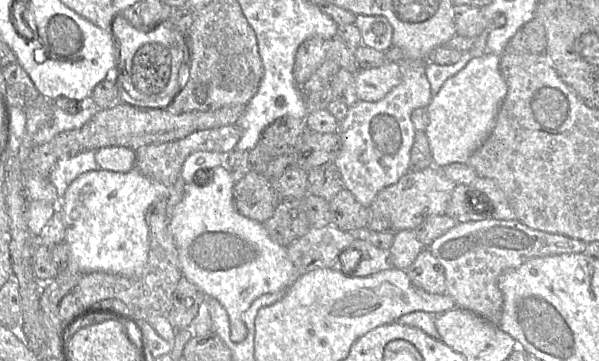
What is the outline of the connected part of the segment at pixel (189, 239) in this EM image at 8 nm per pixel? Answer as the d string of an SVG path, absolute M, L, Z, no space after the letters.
M224 166L198 170L194 182L185 184L182 200L175 207L168 225L178 253L181 273L199 287L207 297L217 299L226 309L230 320L231 340L239 343L247 336L243 313L263 294L287 290L299 274L288 257L287 247L275 242L262 223L241 215L234 206L234 181Z

